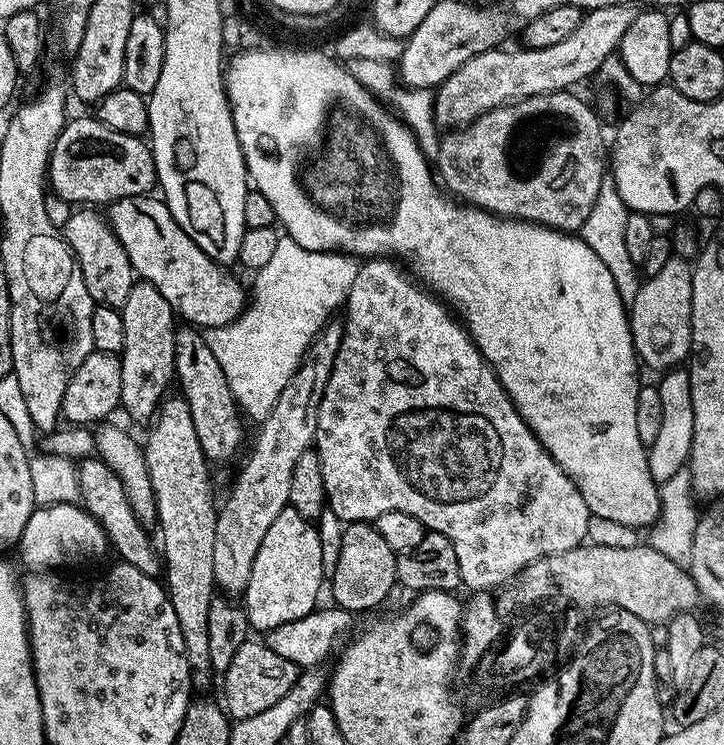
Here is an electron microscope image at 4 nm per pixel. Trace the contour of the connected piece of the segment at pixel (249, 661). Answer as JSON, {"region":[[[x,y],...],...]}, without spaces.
{"region":[[[246,643],[242,650],[238,650],[238,654],[234,654],[234,662],[230,662],[230,666],[222,673],[224,680],[222,707],[233,721],[262,714],[262,710],[274,706],[274,702],[278,702],[278,698],[282,698],[282,694],[286,694],[286,690],[292,688],[297,675],[296,664],[282,658],[282,654],[274,654],[274,650],[270,650],[267,643]]]}

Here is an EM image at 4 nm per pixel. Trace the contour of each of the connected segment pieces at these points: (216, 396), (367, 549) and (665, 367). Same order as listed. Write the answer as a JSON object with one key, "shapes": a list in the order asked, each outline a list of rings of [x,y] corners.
{"shapes":[[[[192,326],[177,327],[174,366],[176,367],[175,383],[177,385],[180,383],[179,395],[183,396],[186,406],[190,406],[194,431],[198,433],[202,454],[207,458],[209,465],[216,466],[234,459],[240,443],[244,440],[245,421],[230,390],[230,382],[226,382],[226,374],[222,374],[222,366],[218,358],[214,358],[210,346],[206,346],[203,331]]],[[[352,522],[342,534],[342,550],[338,550],[338,566],[330,574],[332,596],[335,607],[359,614],[376,608],[397,587],[397,552],[386,546],[382,534],[378,534],[375,523]]],[[[683,256],[672,259],[641,283],[637,297],[630,305],[628,324],[632,327],[632,341],[643,367],[652,367],[661,374],[676,370],[687,361],[692,350],[693,265]]]]}

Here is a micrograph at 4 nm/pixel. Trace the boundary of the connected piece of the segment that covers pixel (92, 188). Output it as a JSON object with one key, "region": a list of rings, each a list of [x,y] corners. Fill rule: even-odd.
{"region":[[[88,114],[77,120],[69,119],[58,134],[52,147],[52,156],[48,159],[47,183],[51,191],[53,188],[62,199],[69,200],[72,206],[107,206],[122,198],[149,195],[157,187],[158,181],[151,147],[141,137],[110,130],[110,126],[102,126],[95,115]]]}

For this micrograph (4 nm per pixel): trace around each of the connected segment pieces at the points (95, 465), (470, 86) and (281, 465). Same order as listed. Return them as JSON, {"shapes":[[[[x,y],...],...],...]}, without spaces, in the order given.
{"shapes":[[[[92,456],[81,459],[76,464],[78,474],[79,503],[102,526],[106,534],[111,551],[117,552],[119,559],[125,564],[142,570],[142,574],[159,577],[162,572],[162,556],[157,545],[148,537],[149,529],[130,510],[130,498],[126,498],[126,488],[118,474],[106,466],[106,462],[99,457]]],[[[622,2],[618,6],[602,6],[593,12],[584,12],[578,30],[574,30],[570,38],[557,42],[554,46],[546,46],[546,50],[520,46],[517,47],[517,52],[507,52],[507,47],[501,46],[470,58],[470,62],[462,62],[462,66],[458,66],[458,70],[454,70],[454,74],[450,74],[450,78],[446,78],[446,82],[442,82],[440,87],[435,89],[436,122],[444,130],[467,126],[478,119],[483,112],[511,105],[518,100],[529,100],[532,96],[548,96],[551,92],[563,92],[574,83],[582,83],[595,77],[607,56],[619,49],[626,30],[630,30],[634,18],[638,18],[640,13],[639,7],[635,8],[628,2]]],[[[333,318],[321,328],[320,332],[310,342],[310,346],[306,350],[303,362],[298,366],[298,370],[294,374],[294,378],[290,378],[290,382],[286,382],[286,390],[282,390],[282,394],[278,394],[278,402],[274,402],[274,410],[270,410],[270,414],[259,425],[260,433],[256,436],[256,441],[252,444],[252,453],[248,456],[248,461],[244,464],[244,469],[240,472],[240,477],[236,480],[236,485],[232,488],[232,493],[225,498],[224,504],[219,505],[216,514],[216,525],[214,526],[214,578],[216,579],[216,587],[225,597],[240,598],[243,597],[247,590],[247,582],[250,580],[250,574],[254,565],[254,558],[258,555],[258,546],[262,546],[262,538],[266,538],[274,518],[278,518],[278,514],[282,514],[282,510],[288,507],[288,499],[290,498],[290,477],[294,475],[294,466],[298,463],[298,458],[302,458],[302,454],[309,451],[313,447],[316,439],[316,427],[318,426],[318,406],[322,402],[322,394],[326,390],[326,382],[330,382],[330,370],[334,370],[334,358],[338,358],[338,346],[342,346],[342,334],[344,333],[343,323],[339,319]]]]}

